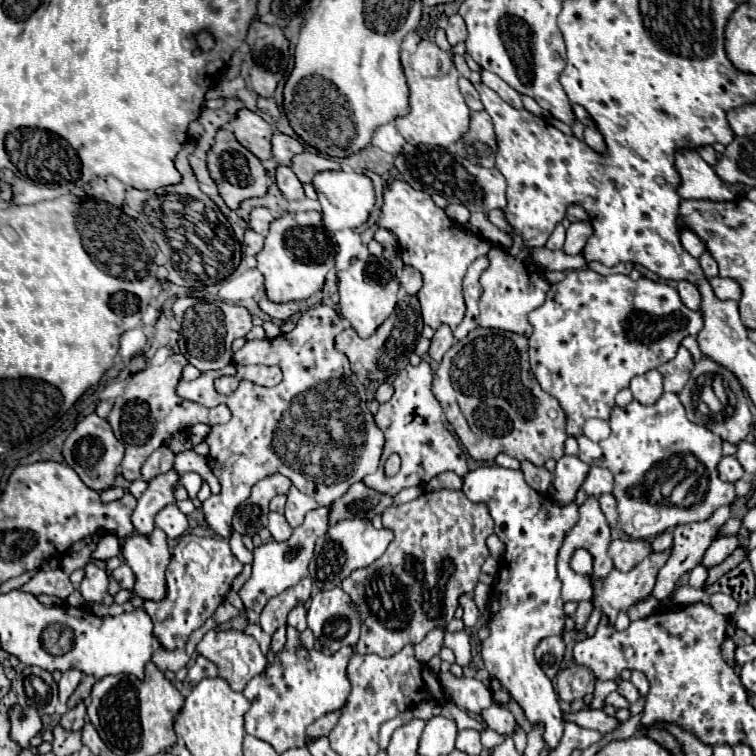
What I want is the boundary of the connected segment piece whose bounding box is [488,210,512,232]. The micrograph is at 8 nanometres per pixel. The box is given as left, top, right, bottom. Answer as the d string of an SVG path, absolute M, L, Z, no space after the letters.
M492 210L492 212L488 214L488 218L490 218L490 222L492 222L494 226L498 226L502 232L512 232L512 228L510 228L510 224L506 222L502 210Z

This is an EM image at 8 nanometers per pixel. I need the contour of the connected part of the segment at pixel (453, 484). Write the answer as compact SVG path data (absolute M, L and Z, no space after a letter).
M442 472L440 476L432 478L428 484L424 484L424 490L432 492L432 490L442 490L442 488L452 488L452 490L460 490L462 488L462 478L456 476L454 472Z

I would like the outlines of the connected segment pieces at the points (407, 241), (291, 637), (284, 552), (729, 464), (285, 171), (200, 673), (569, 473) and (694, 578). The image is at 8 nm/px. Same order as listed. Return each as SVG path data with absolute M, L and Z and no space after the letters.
M394 180L384 192L384 206L380 210L378 224L396 234L402 262L422 274L424 284L418 292L418 302L424 324L434 330L442 324L448 324L454 330L466 312L462 298L462 278L468 266L490 250L490 242L480 234L470 234L464 226L450 220L426 192L414 190L402 180Z
M288 626L288 642L286 648L282 652L276 654L274 664L266 666L266 670L258 676L254 676L248 686L244 688L244 696L250 700L250 710L244 714L244 726L246 732L272 744L274 750L278 754L290 750L290 748L300 748L306 744L306 728L308 724L312 724L316 718L324 716L326 712L338 710L340 706L344 706L348 692L350 692L350 680L348 680L348 660L354 656L354 648L352 646L344 646L334 654L324 654L318 650L306 650L300 640L298 640L298 632L294 628Z
M318 506L316 510L306 514L304 522L292 532L292 536L286 542L272 540L272 542L266 542L266 544L254 548L252 576L240 590L240 598L246 608L252 608L254 612L262 612L266 602L272 596L278 596L286 588L298 584L308 574L308 562L312 560L312 554L314 554L314 542L316 542L316 538L324 536L324 532L330 526L328 512L332 512L332 506Z
M724 456L718 464L718 474L720 474L720 480L724 482L736 482L744 476L744 468L740 468L740 462L736 460L736 456Z
M280 164L280 166L276 168L276 182L278 182L278 188L282 190L282 194L284 194L290 202L304 198L302 182L298 180L298 176L292 172L290 166Z
M198 656L196 658L196 662L194 662L194 666L188 670L188 676L186 676L186 680L184 680L184 686L188 688L188 690L192 690L200 680L204 680L204 678L216 678L218 676L218 668L216 668L216 664L212 664L208 658L204 658L204 656Z
M562 456L556 462L554 492L550 496L558 506L566 506L566 504L574 502L576 492L588 474L588 468L590 466L584 464L578 456Z
M698 564L692 572L690 572L690 586L692 588L698 588L698 590L702 590L702 586L706 584L706 578L708 578L708 570L702 566L702 564Z

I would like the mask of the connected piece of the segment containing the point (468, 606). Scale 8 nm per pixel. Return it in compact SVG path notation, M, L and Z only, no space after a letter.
M462 594L462 596L460 596L460 604L462 604L462 608L464 608L464 616L462 616L464 626L476 626L476 624L478 624L478 618L480 618L480 612L478 612L474 600L468 598L466 594Z

